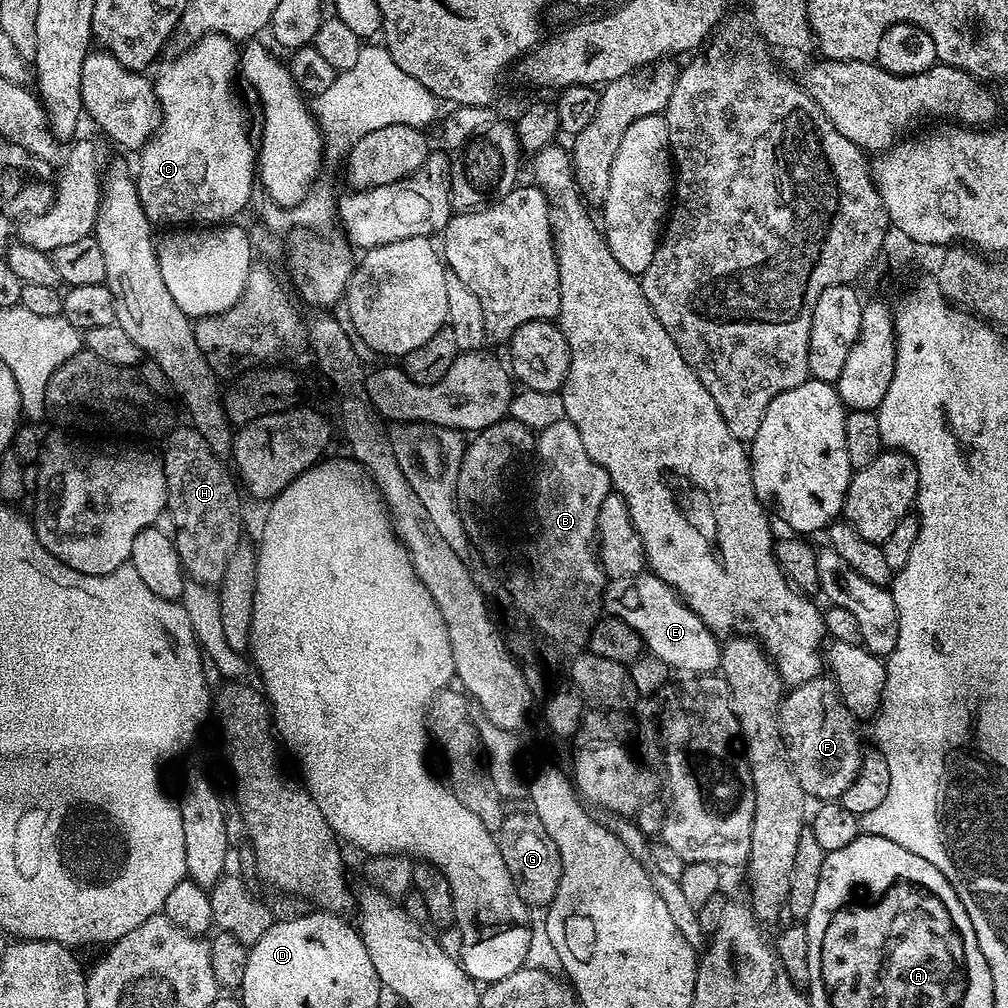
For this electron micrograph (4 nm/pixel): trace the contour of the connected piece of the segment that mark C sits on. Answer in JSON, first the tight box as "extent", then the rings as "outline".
{"extent":[134,32,258,226],"outline":[[[210,32],[206,36],[200,37],[199,40],[195,41],[191,46],[192,48],[188,48],[185,50],[181,56],[176,56],[172,61],[169,62],[168,65],[165,66],[164,69],[161,70],[157,76],[154,76],[154,87],[156,90],[156,101],[160,104],[160,127],[157,131],[153,132],[152,137],[148,139],[148,141],[144,144],[143,148],[140,149],[138,153],[138,159],[140,159],[140,173],[137,171],[135,173],[134,179],[136,182],[136,189],[138,190],[138,194],[140,195],[140,201],[142,202],[142,206],[144,207],[144,212],[147,214],[149,221],[157,222],[156,220],[161,220],[162,223],[168,224],[172,223],[172,226],[219,226],[225,222],[231,221],[233,218],[236,218],[236,215],[239,214],[240,211],[243,210],[244,207],[248,204],[248,199],[252,196],[252,184],[257,183],[258,180],[258,148],[254,143],[253,137],[252,140],[248,137],[248,120],[244,117],[244,112],[242,109],[236,105],[236,100],[232,97],[232,75],[235,77],[238,72],[238,44],[237,41],[232,40],[229,36],[222,36],[219,32]]]}

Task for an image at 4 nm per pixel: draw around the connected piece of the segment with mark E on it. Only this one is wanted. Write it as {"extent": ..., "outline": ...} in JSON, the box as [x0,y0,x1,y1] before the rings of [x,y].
{"extent":[602,571,722,674],"outline":[[[651,571],[637,572],[635,576],[617,576],[607,581],[602,608],[605,613],[634,629],[640,639],[644,641],[647,651],[655,659],[661,660],[669,669],[677,668],[680,674],[712,674],[719,669],[722,644],[717,633],[712,632],[685,600],[673,590],[662,578],[658,578]]]}

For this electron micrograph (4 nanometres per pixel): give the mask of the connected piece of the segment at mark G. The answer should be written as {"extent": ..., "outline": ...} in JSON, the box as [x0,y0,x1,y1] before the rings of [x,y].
{"extent":[495,811,562,909],"outline":[[[509,811],[504,817],[499,832],[495,833],[496,845],[502,854],[502,862],[506,862],[506,870],[510,870],[510,882],[514,882],[514,890],[518,890],[518,898],[528,905],[529,909],[547,909],[552,903],[554,894],[558,894],[558,886],[562,878],[562,858],[558,854],[558,846],[550,834],[538,822],[536,813]]]}

